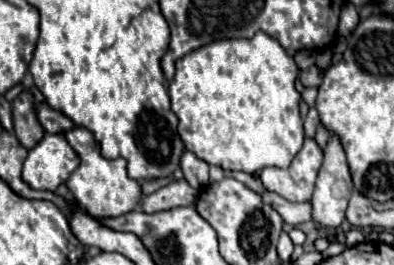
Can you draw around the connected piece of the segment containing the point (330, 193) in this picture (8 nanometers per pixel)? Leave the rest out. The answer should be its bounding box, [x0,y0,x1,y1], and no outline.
[311,134,353,228]

